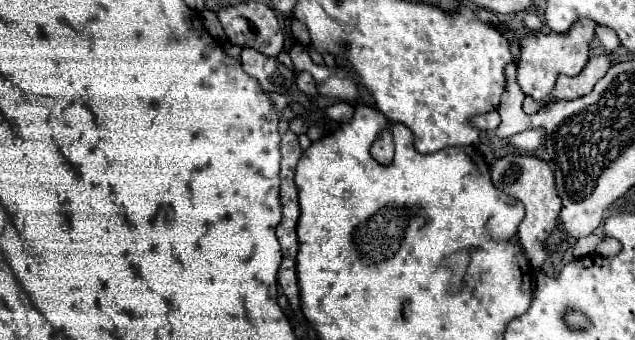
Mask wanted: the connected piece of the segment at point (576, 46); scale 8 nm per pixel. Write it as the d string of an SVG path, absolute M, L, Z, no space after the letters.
M579 18L567 34L529 34L521 38L521 56L517 62L517 82L521 90L535 98L545 100L549 98L557 74L565 76L577 76L587 60L589 60L589 42L595 38L595 22L589 18Z

